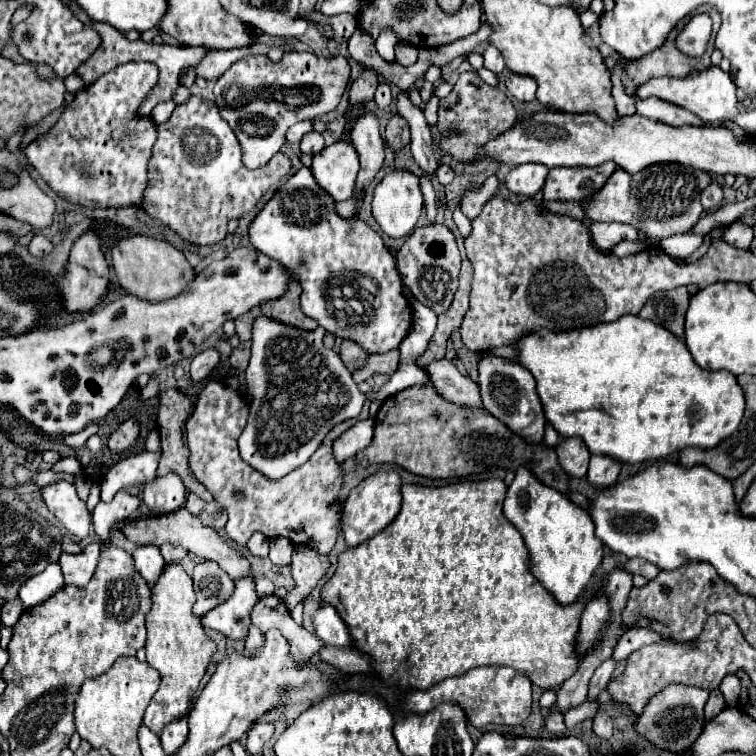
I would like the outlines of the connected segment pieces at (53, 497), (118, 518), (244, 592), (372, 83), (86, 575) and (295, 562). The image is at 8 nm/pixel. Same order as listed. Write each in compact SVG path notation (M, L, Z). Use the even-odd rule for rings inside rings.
M57 482L43 488L43 502L47 508L57 516L57 520L63 524L71 536L77 540L83 540L89 536L91 528L91 512L87 510L87 504L77 496L77 490L71 482Z
M119 492L111 502L99 502L97 508L93 510L93 528L101 540L101 544L111 544L111 528L119 526L119 522L125 522L131 518L131 514L139 506L139 498Z
M237 580L233 596L225 604L207 612L201 622L203 626L209 626L235 642L245 642L251 626L251 610L257 600L259 596L255 592L255 582Z
M361 66L361 74L355 78L355 82L349 90L349 102L361 104L365 100L371 100L375 94L377 82L379 82L379 74L369 66Z
M93 542L81 554L61 552L59 562L61 562L61 570L63 570L67 586L83 588L85 582L91 580L95 566L97 566L97 560L99 560L99 550L101 550L101 544Z
M301 544L293 548L291 574L295 580L295 590L283 600L289 610L293 610L299 602L305 600L305 596L325 576L327 568L329 568L327 556L321 556L319 552L313 552L311 548L301 548Z

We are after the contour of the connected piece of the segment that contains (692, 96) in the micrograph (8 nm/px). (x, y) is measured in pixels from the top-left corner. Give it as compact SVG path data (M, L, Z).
M712 65L704 71L693 72L693 76L685 76L685 78L665 78L665 76L651 78L647 84L639 86L635 92L639 98L655 96L655 98L667 100L671 104L677 104L681 108L687 108L709 124L719 124L719 122L731 120L739 114L737 112L737 106L739 106L737 88L731 80L731 74L727 74L719 66Z

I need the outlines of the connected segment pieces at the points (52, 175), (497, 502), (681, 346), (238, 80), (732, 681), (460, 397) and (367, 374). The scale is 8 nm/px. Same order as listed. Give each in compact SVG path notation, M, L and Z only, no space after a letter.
M129 62L115 68L113 72L101 76L91 86L83 88L71 104L65 106L59 120L45 132L39 134L31 144L25 146L25 156L29 164L41 174L41 178L51 186L61 198L85 206L85 208L133 208L143 204L143 194L149 184L147 168L151 148L157 140L157 128L151 116L141 116L137 108L145 96L157 84L157 66L149 62Z
M489 478L489 480L481 480L481 482L455 482L455 484L447 484L441 488L403 484L401 486L403 504L401 504L399 514L395 516L395 524L391 522L383 532L379 532L371 540L363 542L361 546L347 548L343 554L339 554L337 570L335 570L333 578L321 588L321 598L337 608L339 616L345 620L345 624L351 630L353 644L357 646L357 650L371 654L373 670L385 682L391 680L391 684L395 682L399 686L403 684L403 686L411 686L417 690L427 690L433 684L449 678L449 676L465 674L467 670L477 668L477 666L509 666L509 668L521 672L523 676L527 676L533 684L537 684L541 688L555 688L555 686L561 686L565 678L569 678L577 672L581 658L577 656L575 642L577 642L581 612L585 610L585 604L589 602L589 598L599 594L601 582L591 582L591 586L577 598L577 602L561 606L557 602L557 598L553 594L549 594L545 590L545 586L533 576L525 540L523 540L521 532L515 526L511 526L511 522L503 516L505 492L507 492L507 484L499 478Z
M627 314L627 316L621 316L615 322L597 324L597 326L581 328L581 330L557 332L557 334L547 332L547 330L539 330L535 334L529 334L529 336L521 338L517 342L517 348L519 348L519 364L523 364L537 380L537 394L541 398L545 416L553 424L553 428L565 438L569 438L569 436L583 438L591 454L611 456L611 458L615 458L617 462L623 462L623 464L637 464L637 462L645 462L645 460L661 460L661 458L667 458L667 456L671 456L675 452L681 452L683 448L689 448L689 446L709 450L709 448L717 446L721 440L729 438L729 434L733 434L737 430L737 426L743 418L743 412L745 412L745 398L743 398L741 386L739 386L737 378L731 372L727 372L727 370L713 372L713 370L699 368L683 340L673 336L669 330L653 324L651 320L643 320L639 316Z
M289 52L283 54L283 58L279 62L269 60L265 54L255 54L255 56L247 56L243 60L237 60L215 84L213 92L215 92L215 104L223 116L223 120L231 126L231 130L235 132L237 140L241 142L243 148L243 164L247 168L261 168L265 166L273 154L279 152L279 148L285 142L285 132L289 130L289 126L293 126L299 120L315 120L327 112L331 112L343 92L345 86L349 82L349 72L351 66L347 62L347 58L343 56L317 56L311 52Z
M730 674L723 678L719 690L723 692L725 700L727 700L727 706L735 706L737 704L737 698L739 698L739 678L735 674Z
M439 360L439 362L429 364L427 374L429 374L435 390L443 398L447 398L459 406L471 408L471 410L485 410L479 386L471 378L463 376L455 368L455 364L451 364L449 360Z
M399 350L387 352L387 354L371 354L369 360L365 360L365 366L359 368L357 372L353 372L353 380L359 384L359 382L365 382L367 378L371 378L373 374L391 376L397 370L397 362L399 362Z

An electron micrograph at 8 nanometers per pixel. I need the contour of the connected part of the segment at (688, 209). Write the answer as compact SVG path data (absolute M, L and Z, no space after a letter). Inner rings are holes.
M653 164L637 174L617 168L605 188L583 204L585 212L595 222L625 222L643 230L649 238L667 238L683 234L701 218L701 192L713 182L713 176L703 170L693 170L683 164Z

